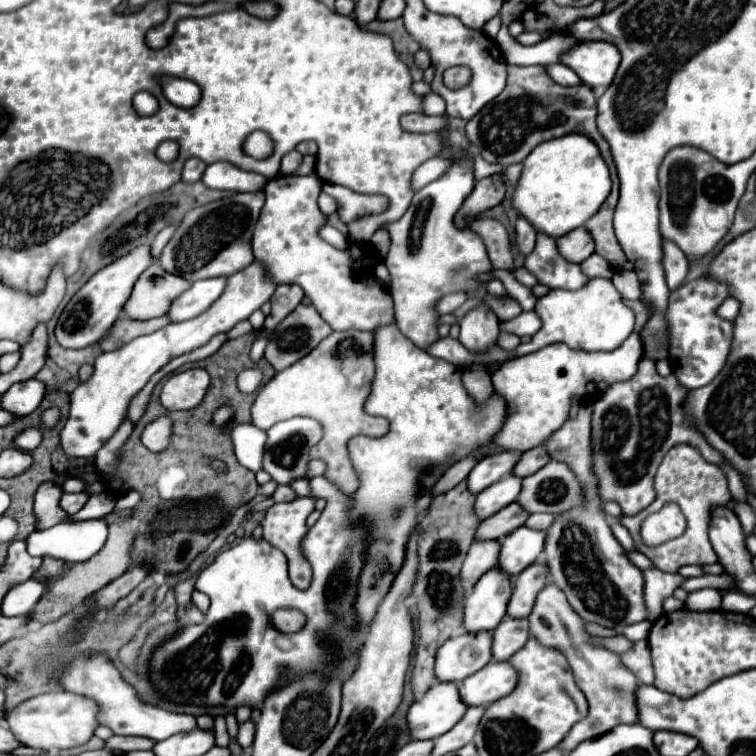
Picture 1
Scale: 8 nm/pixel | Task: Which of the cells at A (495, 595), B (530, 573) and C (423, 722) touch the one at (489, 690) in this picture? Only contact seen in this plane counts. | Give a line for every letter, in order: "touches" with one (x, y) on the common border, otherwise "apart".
A: apart
B: apart
C: touches (461, 696)

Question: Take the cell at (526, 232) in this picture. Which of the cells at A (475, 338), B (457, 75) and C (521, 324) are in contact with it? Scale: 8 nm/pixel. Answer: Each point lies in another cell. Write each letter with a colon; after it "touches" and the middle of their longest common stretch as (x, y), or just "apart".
A: apart
B: apart
C: apart

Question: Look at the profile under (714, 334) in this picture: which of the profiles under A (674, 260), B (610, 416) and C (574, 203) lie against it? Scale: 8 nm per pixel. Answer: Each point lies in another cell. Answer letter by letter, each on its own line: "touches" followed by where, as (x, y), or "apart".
A: touches (678, 288)
B: touches (680, 382)
C: apart

